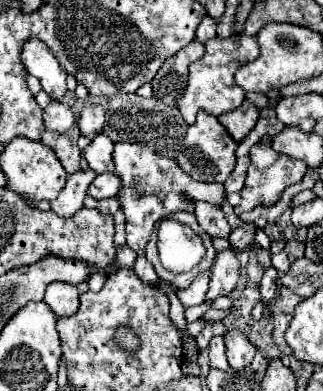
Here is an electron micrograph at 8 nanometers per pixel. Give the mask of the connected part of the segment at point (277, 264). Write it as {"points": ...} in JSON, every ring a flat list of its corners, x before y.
{"points":[[282,250,282,252,278,252,278,254,272,254,272,266,278,270,278,272,288,272,288,268,290,268,290,260,288,260,288,256,286,256,286,252]]}

